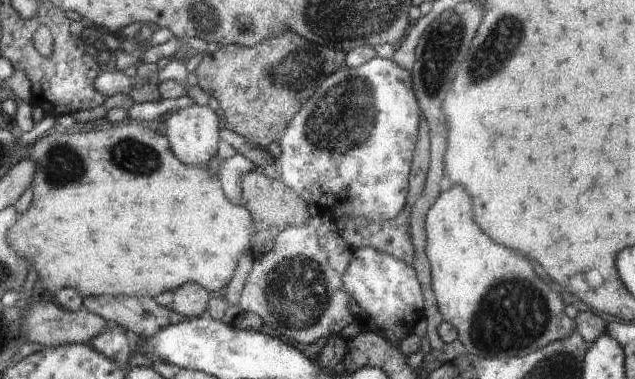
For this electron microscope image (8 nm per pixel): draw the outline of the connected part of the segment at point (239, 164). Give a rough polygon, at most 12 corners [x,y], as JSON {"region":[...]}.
{"region":[[238,153],[216,169],[226,196],[242,206],[240,178],[253,162]]}

